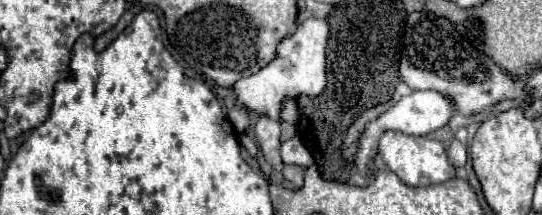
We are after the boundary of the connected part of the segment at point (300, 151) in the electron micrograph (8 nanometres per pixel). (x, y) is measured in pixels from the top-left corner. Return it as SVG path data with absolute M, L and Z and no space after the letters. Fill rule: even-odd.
M297 134L291 140L281 144L281 158L283 158L283 164L295 164L301 168L309 168L315 162L313 154Z

